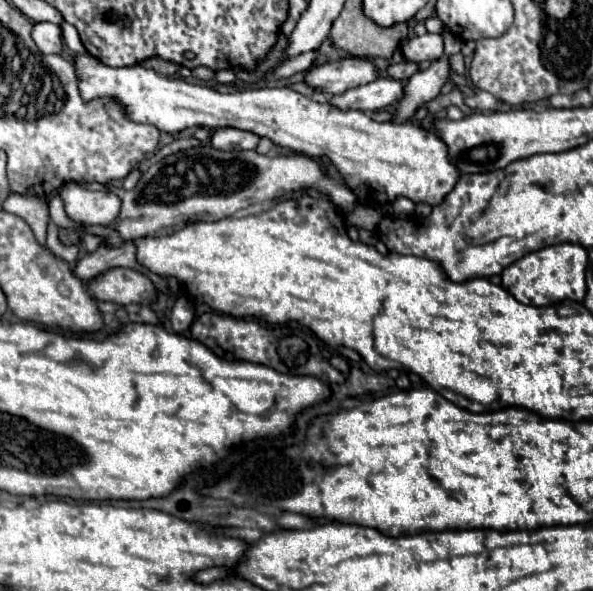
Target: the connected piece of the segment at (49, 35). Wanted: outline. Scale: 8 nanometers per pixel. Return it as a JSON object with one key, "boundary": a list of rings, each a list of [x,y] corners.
{"boundary":[[[36,22],[32,24],[32,40],[44,54],[60,54],[62,52],[62,34],[60,26],[52,22]]]}

